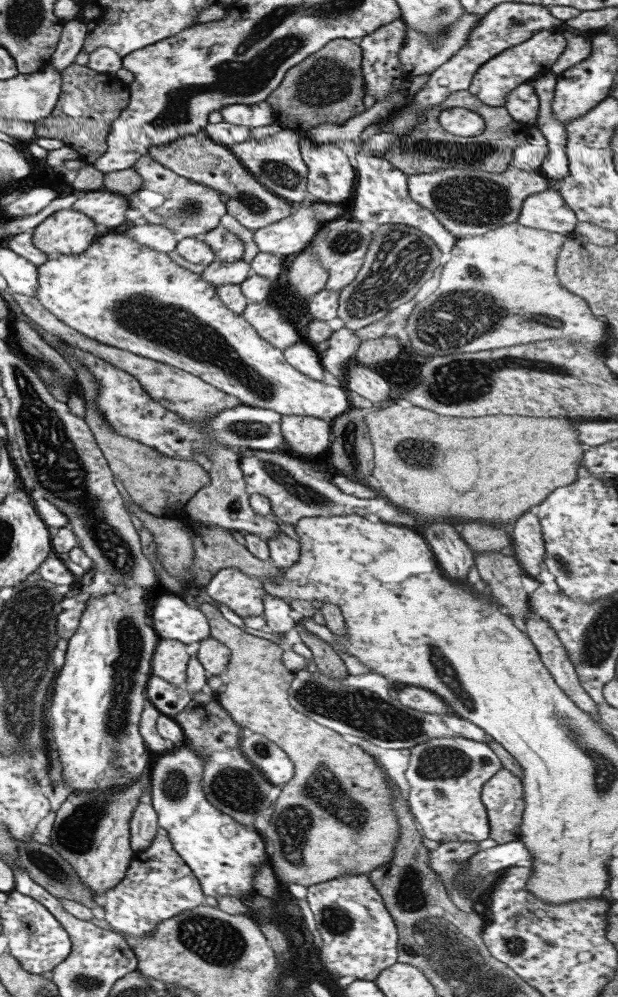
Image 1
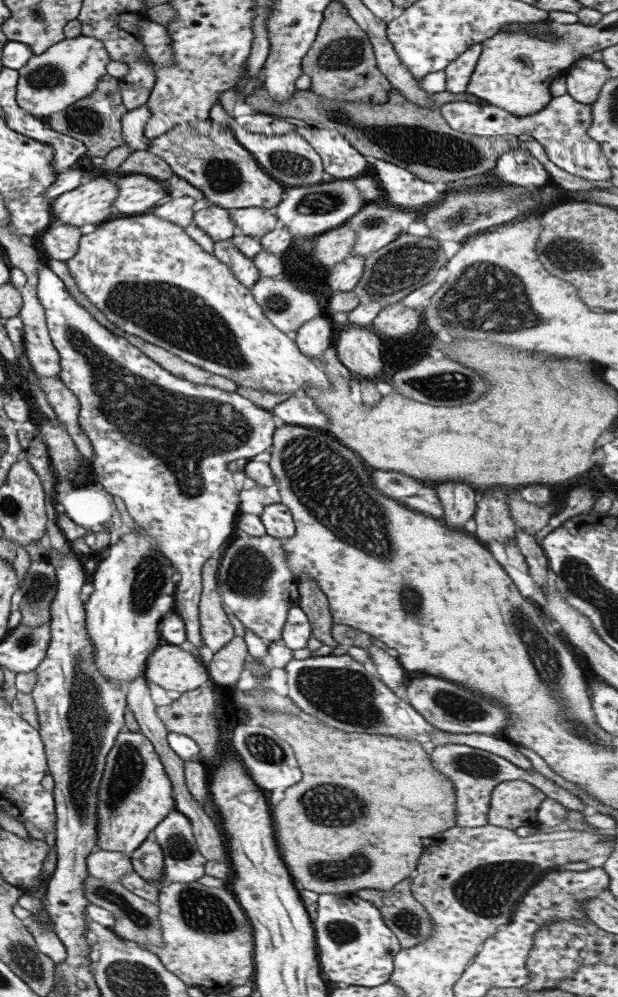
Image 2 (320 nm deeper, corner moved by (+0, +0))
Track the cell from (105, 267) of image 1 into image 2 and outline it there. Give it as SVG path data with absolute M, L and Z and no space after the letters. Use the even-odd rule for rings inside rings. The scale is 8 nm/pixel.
M149 211L128 218L104 221L97 225L94 232L79 238L76 253L69 260L66 260L66 265L72 279L75 279L77 290L91 302L93 308L97 308L97 311L104 314L104 323L113 324L113 328L120 328L125 333L142 338L152 345L160 346L163 350L175 354L176 357L181 357L185 362L193 366L224 376L232 380L236 385L246 386L258 391L283 393L287 394L287 396L295 392L304 392L307 387L315 387L321 390L330 387L328 375L320 367L314 365L304 354L300 353L292 335L281 332L267 320L267 317L262 313L261 307L252 298L249 289L243 288L244 286L239 284L239 281L233 276L231 269L225 263L221 263L213 254L203 251L179 226L175 226L171 222L151 214Z

